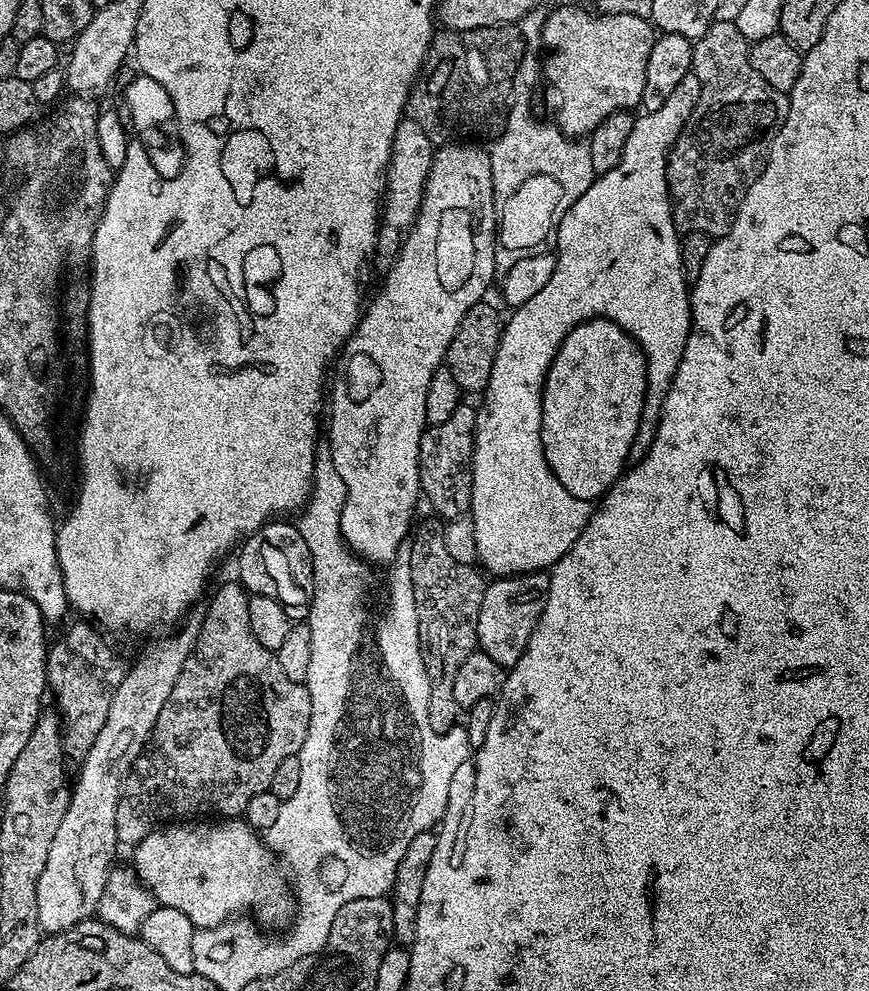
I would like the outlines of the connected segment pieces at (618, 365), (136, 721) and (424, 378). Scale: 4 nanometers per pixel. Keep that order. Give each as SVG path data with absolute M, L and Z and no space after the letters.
M584 320L560 344L544 379L540 437L554 478L558 478L574 498L599 501L625 471L628 455L637 447L636 435L642 431L647 373L648 359L635 338L609 320Z
M189 615L175 629L173 636L164 636L161 640L156 640L136 661L131 661L130 667L125 671L122 682L118 686L118 690L114 690L114 702L110 702L110 714L106 714L106 723L102 725L102 730L98 734L98 738L94 740L94 746L90 748L88 753L84 755L83 760L79 761L78 768L80 773L75 773L74 787L72 788L72 797L70 798L70 806L66 806L66 815L62 817L62 823L58 825L58 831L54 833L54 842L50 842L50 854L46 854L46 867L42 870L42 878L38 878L38 922L40 923L41 933L51 934L54 932L61 932L62 930L70 930L70 926L74 926L82 919L85 919L90 912L90 900L88 904L88 896L91 898L99 898L102 890L108 881L108 873L114 867L112 855L118 849L118 841L116 839L116 819L118 818L118 802L120 801L120 791L124 788L124 780L127 778L129 772L132 771L132 766L135 764L139 756L144 755L146 749L149 747L152 732L156 728L158 722L158 714L162 714L162 706L166 706L166 698L170 698L170 690L174 690L174 682L178 682L178 674L182 674L182 666L186 662L186 658L192 652L193 646L196 644L196 639L200 633L201 617L199 615Z
M457 142L455 144L445 144L435 149L428 181L424 187L424 197L420 203L420 212L416 215L416 221L410 225L409 232L412 233L405 238L404 249L401 250L396 265L389 270L388 277L385 278L384 285L380 288L380 293L373 298L372 305L370 305L370 300L366 311L361 315L360 323L356 325L356 331L352 333L352 337L345 344L344 351L338 360L338 367L334 372L334 379L330 384L330 411L326 416L326 440L328 436L329 448L327 448L327 451L334 462L334 470L338 470L338 478L342 478L342 482L346 486L346 502L342 508L340 533L344 535L344 543L357 556L363 558L372 566L388 563L391 565L397 559L395 556L396 551L400 548L400 543L403 540L405 543L409 539L410 529L414 524L412 511L415 510L416 503L421 503L422 500L418 450L422 442L422 434L428 424L426 418L426 390L430 386L430 378L434 378L436 371L444 364L444 355L450 346L450 338L454 338L462 318L466 318L466 310L470 310L470 306L481 303L485 299L484 291L491 286L492 275L496 272L498 241L496 238L496 207L494 206L494 194L492 193L492 167L490 166L488 152L480 148L483 147L472 142Z

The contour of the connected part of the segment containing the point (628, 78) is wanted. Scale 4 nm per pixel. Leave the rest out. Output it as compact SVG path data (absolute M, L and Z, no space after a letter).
M556 8L544 17L542 80L552 91L556 127L573 138L591 137L592 131L606 122L610 114L627 112L639 105L642 86L646 86L646 62L650 59L650 50L657 37L653 25L634 14L593 12L587 12L584 8Z

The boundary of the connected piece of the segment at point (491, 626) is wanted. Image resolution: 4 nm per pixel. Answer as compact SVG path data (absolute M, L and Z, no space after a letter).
M544 570L493 579L484 589L482 606L478 610L476 642L479 651L490 654L490 658L505 670L512 668L518 658L522 658L522 650L526 650L530 634L534 634L534 626L546 606L549 590L550 575Z

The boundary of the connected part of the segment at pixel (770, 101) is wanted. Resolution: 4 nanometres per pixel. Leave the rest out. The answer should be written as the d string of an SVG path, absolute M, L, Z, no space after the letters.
M713 20L710 27L706 30L706 34L702 34L702 38L695 40L692 45L692 71L695 72L700 83L700 97L698 98L698 106L694 106L694 114L690 114L682 134L678 134L674 146L668 151L668 169L666 170L668 199L672 202L672 217L677 229L681 233L697 232L698 234L706 234L713 238L719 238L728 233L728 227L731 226L732 219L734 219L736 211L740 208L742 198L748 193L753 182L760 177L760 172L768 161L770 146L788 117L789 93L774 90L774 86L770 86L770 82L766 82L759 76L758 70L754 70L754 66L750 66L750 58L748 57L749 47L750 41L738 30L736 23L718 22L717 20Z

